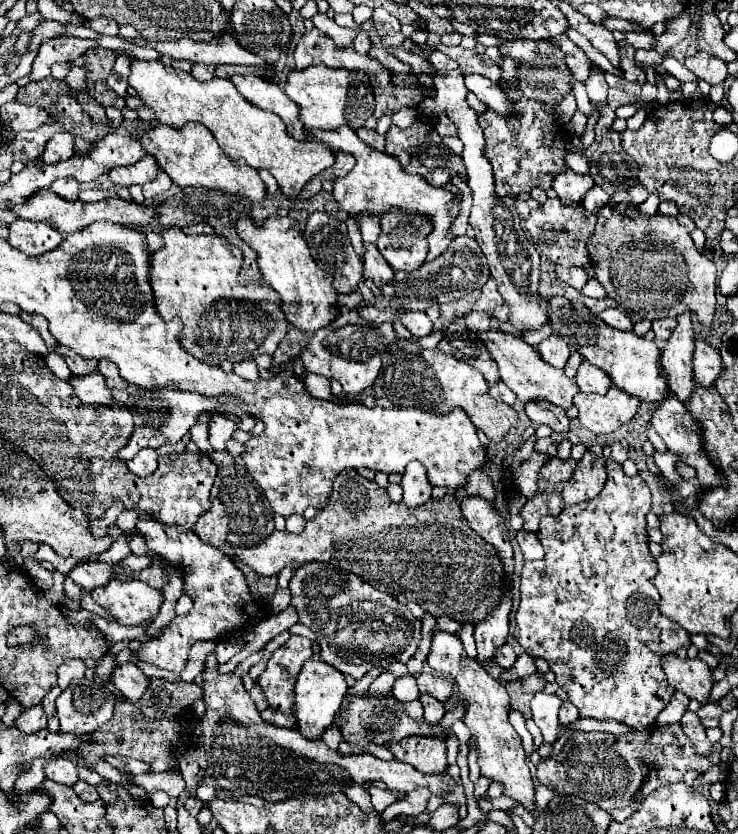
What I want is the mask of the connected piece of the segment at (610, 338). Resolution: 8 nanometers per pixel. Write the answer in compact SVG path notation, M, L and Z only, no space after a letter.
M561 296L549 298L549 312L551 312L551 326L555 328L557 334L567 338L571 350L577 350L585 360L605 370L611 376L613 384L619 386L619 390L653 404L663 402L671 394L669 384L663 378L661 352L655 342L649 342L637 336L635 332L613 330L599 316L591 314L585 304Z

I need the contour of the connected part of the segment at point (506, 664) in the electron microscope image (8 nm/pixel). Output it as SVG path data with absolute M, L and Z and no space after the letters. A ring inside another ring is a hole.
M503 644L503 646L499 646L499 650L495 652L495 656L493 656L493 662L497 662L501 668L511 668L513 666L513 662L515 662L515 652L513 652L513 648L509 646L509 644Z

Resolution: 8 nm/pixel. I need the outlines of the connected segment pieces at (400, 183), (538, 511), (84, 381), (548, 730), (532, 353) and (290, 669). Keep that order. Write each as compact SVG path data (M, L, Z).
M343 126L343 130L325 130L325 132L315 130L311 134L313 134L313 138L323 140L327 146L341 148L343 152L351 152L357 158L355 168L345 178L337 178L335 188L333 188L335 200L341 204L341 208L347 214L361 216L365 212L365 214L373 214L373 216L383 216L391 208L397 208L403 212L427 216L433 226L431 234L427 236L427 244L429 244L427 260L435 260L439 254L443 254L447 250L449 242L455 238L449 232L449 228L461 212L461 202L455 202L453 192L431 186L423 176L407 174L395 156L389 156L385 152L379 152L379 150L367 146L365 142L361 142L357 138L357 134L353 130L347 130L347 126Z
M557 456L549 458L543 464L539 472L539 480L537 480L539 490L531 500L527 500L527 504L521 510L521 518L525 520L523 530L537 532L539 520L543 516L555 516L563 510L565 502L561 498L561 492L563 492L563 486L571 480L575 464L577 462L573 458L563 462Z
M89 372L85 376L71 376L69 384L73 386L75 396L91 406L91 404L109 404L113 400L111 390L103 382L103 376L99 372Z
M537 692L531 700L531 712L533 712L533 722L539 726L545 742L553 742L557 738L557 730L559 730L559 708L561 708L563 700L555 694L547 694L547 692Z
M489 328L487 332L477 332L477 336L485 342L491 358L499 364L501 380L517 394L521 402L535 402L535 400L547 400L559 408L571 408L573 396L579 392L579 386L565 376L563 370L549 366L539 352L529 346L523 338L517 338L513 334L505 334L499 328Z
M291 636L279 646L267 664L267 670L257 678L257 684L265 692L269 706L289 714L293 706L293 684L307 658L313 656L313 642L303 636Z

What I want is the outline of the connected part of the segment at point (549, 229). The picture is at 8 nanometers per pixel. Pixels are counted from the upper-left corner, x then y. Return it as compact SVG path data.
M551 198L547 202L541 204L539 210L531 212L531 216L525 222L525 228L529 232L529 236L533 238L537 250L547 256L551 262L561 264L563 268L571 268L571 266L579 266L579 268L587 268L587 264L591 264L589 252L587 252L587 240L591 238L593 230L595 230L595 214L585 210L581 204L579 206L563 206L557 198Z

